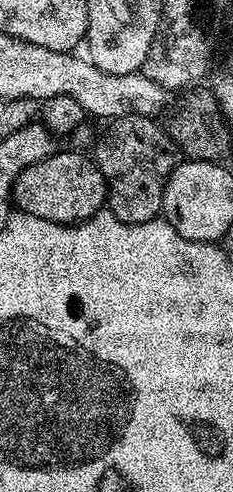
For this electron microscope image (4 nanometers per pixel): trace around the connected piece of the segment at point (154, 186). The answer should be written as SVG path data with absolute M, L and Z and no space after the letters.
M122 116L120 120L112 120L106 125L107 128L103 132L103 137L95 144L95 152L93 151L93 159L95 164L101 170L101 174L105 178L107 183L107 203L106 207L111 211L115 217L121 222L126 224L144 224L150 220L156 219L163 211L163 195L165 194L165 186L167 185L167 180L171 176L172 170L175 165L180 163L181 153L178 148L176 148L175 143L171 141L171 135L168 134L166 127L158 119L152 118L150 116Z

